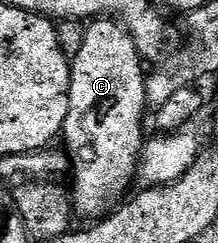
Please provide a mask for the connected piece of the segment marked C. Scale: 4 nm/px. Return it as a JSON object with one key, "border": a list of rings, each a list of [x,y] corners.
{"border":[[[98,17],[85,28],[84,41],[70,64],[68,113],[64,117],[60,136],[61,142],[66,142],[64,150],[70,156],[72,176],[74,175],[72,207],[77,214],[79,211],[82,215],[94,215],[90,217],[105,216],[123,198],[121,195],[129,187],[130,179],[132,183],[135,178],[144,146],[142,118],[145,115],[147,118],[148,115],[146,75],[142,66],[144,60],[136,49],[134,39],[121,22],[110,17]]]}

